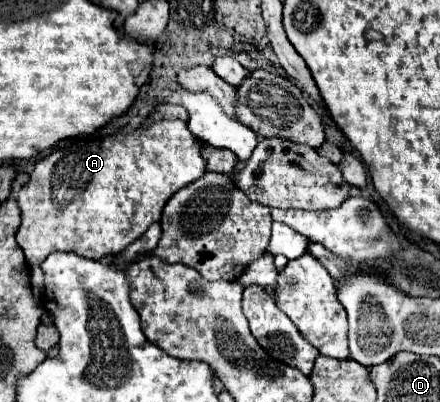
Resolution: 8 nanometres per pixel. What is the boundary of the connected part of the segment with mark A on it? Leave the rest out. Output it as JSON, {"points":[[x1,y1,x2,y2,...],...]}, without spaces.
{"points":[[158,121,146,129,104,139,74,139,40,159,30,173,30,183,20,189,18,205,22,211,22,225,16,233,16,241,28,265,40,265,54,251,72,251,94,261,104,255,118,255,152,223,160,221,166,201,176,191,200,179,204,171,206,161,200,155,200,141,190,133,184,121]]}

